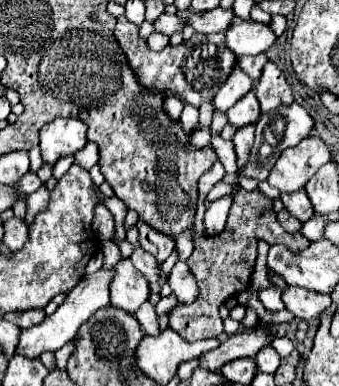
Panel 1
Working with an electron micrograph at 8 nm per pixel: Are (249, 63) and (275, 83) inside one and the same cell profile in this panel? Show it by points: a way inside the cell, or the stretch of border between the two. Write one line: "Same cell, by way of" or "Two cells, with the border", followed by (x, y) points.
Two cells, with the border (254, 81), (259, 80), (261, 74), (263, 73), (263, 68), (267, 65), (268, 61)

